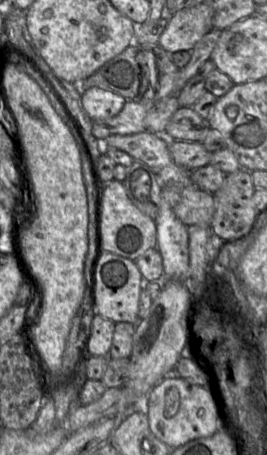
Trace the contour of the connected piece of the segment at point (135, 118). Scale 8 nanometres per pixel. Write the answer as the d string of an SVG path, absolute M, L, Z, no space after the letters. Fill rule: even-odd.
M127 101L122 110L106 120L95 120L92 133L100 142L111 135L132 135L146 131L145 117L149 104L140 101Z

